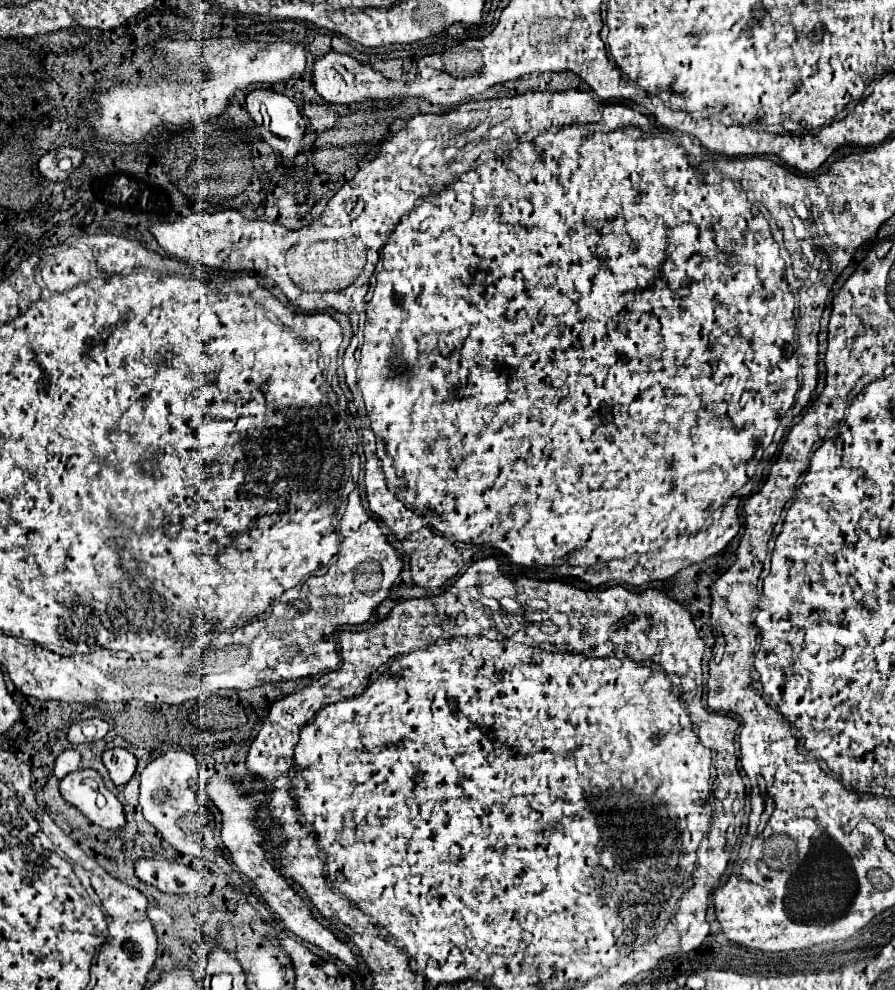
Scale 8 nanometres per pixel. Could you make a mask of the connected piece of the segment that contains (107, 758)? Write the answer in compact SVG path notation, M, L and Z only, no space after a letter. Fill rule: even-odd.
M111 748L103 752L103 764L109 770L109 776L115 786L123 786L135 774L137 760L127 748Z

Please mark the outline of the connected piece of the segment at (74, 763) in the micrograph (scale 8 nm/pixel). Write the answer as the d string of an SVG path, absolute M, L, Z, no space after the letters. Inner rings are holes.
M65 750L57 756L55 760L55 768L53 768L53 774L61 780L67 772L71 770L77 770L81 766L81 756L77 750Z

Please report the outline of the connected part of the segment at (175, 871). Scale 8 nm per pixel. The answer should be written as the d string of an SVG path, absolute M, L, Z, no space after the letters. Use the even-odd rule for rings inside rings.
M139 858L135 862L135 872L137 878L141 878L145 884L151 884L169 894L197 892L203 880L201 872L165 858Z

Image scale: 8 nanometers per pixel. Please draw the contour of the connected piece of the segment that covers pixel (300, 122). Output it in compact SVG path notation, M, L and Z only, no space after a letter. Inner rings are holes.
M253 90L247 94L245 98L245 106L251 114L251 118L263 126L263 140L273 148L277 150L285 160L293 160L297 154L299 154L299 148L301 148L301 140L305 136L305 120L303 116L299 114L299 108L297 104L287 98L285 94L277 94L277 92L271 92L271 90ZM265 112L267 112L267 118L265 118Z

